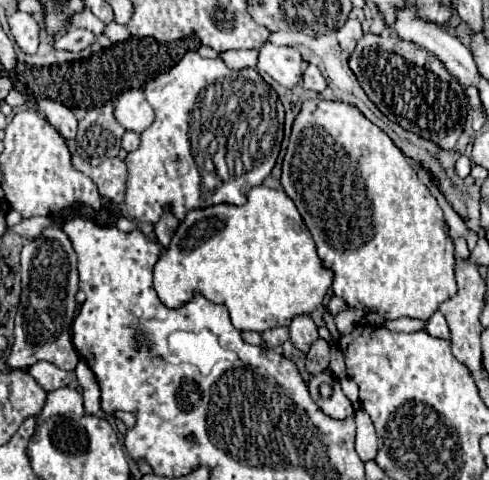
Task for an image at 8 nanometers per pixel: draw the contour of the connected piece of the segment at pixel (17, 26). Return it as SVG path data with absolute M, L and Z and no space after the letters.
M17 10L13 16L9 16L9 26L19 48L27 54L35 54L39 46L39 30L41 30L37 20L31 14Z

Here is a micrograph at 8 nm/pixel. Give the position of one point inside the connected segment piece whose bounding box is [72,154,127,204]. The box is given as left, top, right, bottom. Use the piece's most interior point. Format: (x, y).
(110, 175)

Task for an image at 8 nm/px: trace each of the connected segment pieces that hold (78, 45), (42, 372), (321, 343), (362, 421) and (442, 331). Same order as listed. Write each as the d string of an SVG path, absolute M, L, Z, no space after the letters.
M71 28L65 30L61 34L57 34L51 42L51 46L55 50L67 50L67 52L81 52L85 50L89 44L95 42L95 34L89 30L81 30L81 28Z
M37 362L35 366L29 368L29 374L39 382L39 386L41 386L45 392L53 392L53 390L69 384L67 372L61 370L61 368L57 368L57 366L51 364L51 362Z
M317 338L311 346L311 350L307 352L307 370L311 374L321 374L321 372L325 372L327 364L329 364L329 344L327 344L327 340Z
M363 408L355 412L355 422L357 422L357 442L355 442L357 454L363 462L373 460L377 454L377 434L373 422Z
M439 310L427 320L425 332L435 336L435 338L449 338L449 326L447 326L447 322L445 322L445 318L443 318L443 314Z

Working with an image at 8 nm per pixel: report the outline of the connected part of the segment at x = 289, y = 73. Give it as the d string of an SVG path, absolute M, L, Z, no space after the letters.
M265 42L259 50L257 68L261 72L267 72L285 88L291 88L301 82L301 62L303 58L299 50L291 46L275 46L271 42Z

